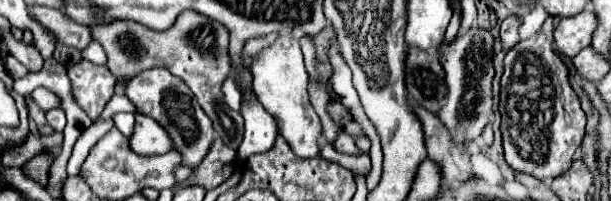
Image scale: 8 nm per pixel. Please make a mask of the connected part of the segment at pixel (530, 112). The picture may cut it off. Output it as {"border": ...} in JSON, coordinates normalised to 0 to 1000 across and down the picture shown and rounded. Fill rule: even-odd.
{"border":[[[899,80],[885,159],[879,159],[866,199],[849,209],[843,239],[830,259],[827,358],[820,378],[820,458],[817,458],[823,776],[836,836],[869,866],[882,896],[905,896],[918,856],[928,856],[957,677],[957,567],[951,547],[944,468],[931,428],[928,328],[915,299],[915,269],[908,259],[908,229],[905,229],[905,119],[908,100]]]}

